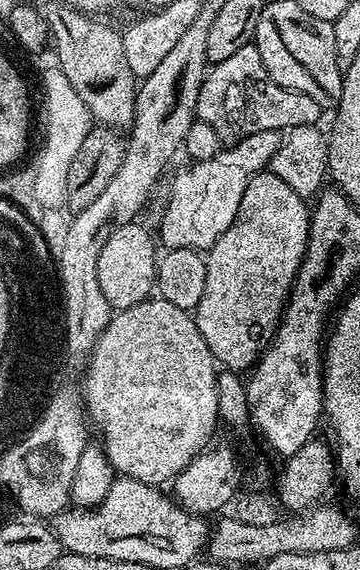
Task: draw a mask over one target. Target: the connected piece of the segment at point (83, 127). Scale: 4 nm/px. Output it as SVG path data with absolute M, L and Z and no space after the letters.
M52 68L44 74L44 143L40 146L40 155L34 164L34 195L45 211L56 212L56 209L67 203L66 180L70 176L70 164L82 140L91 132L94 125L92 113L82 104L82 96L74 92L74 84L66 80L59 68Z

